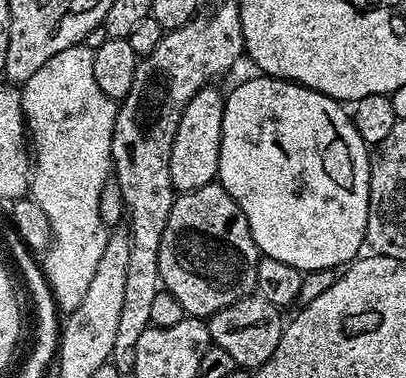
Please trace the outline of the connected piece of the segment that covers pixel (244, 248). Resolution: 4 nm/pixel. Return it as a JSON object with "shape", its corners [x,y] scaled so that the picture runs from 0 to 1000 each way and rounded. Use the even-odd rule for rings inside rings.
{"shape":[[[530,481],[431,516],[414,598],[394,630],[399,762],[453,810],[461,839],[515,841],[552,810],[628,780],[640,669],[601,556]]]}

